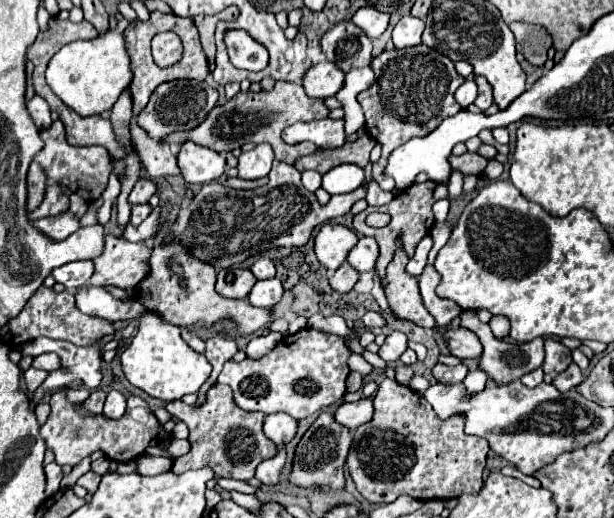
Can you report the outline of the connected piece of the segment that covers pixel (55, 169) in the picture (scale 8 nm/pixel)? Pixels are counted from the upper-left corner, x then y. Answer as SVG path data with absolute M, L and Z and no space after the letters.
M54 120L50 128L40 130L40 138L44 140L44 148L36 154L36 162L46 170L48 178L54 182L62 182L70 188L70 192L82 196L86 202L94 202L100 198L104 188L108 186L110 176L110 154L104 146L70 146L64 138L64 126L60 120Z

